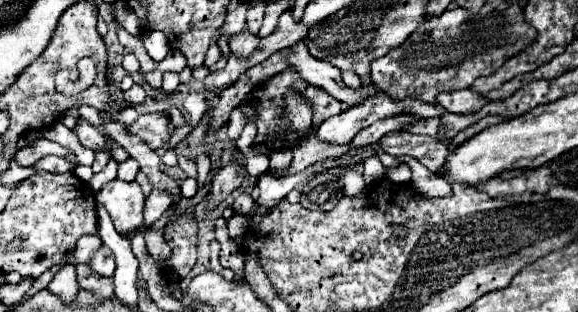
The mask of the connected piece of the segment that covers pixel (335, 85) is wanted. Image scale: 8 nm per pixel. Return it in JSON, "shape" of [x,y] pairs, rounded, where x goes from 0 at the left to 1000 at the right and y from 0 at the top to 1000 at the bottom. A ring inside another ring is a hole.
{"shape":[[[514,135],[510,147],[503,147],[503,160],[497,173],[497,199],[503,218],[510,218],[517,231],[517,244],[531,269],[559,282],[566,301],[573,301],[580,321],[587,321],[600,340],[621,340],[638,308],[649,308],[652,295],[659,295],[645,269],[635,282],[621,282],[621,288],[600,282],[593,269],[590,231],[583,218],[576,218],[573,205],[562,205],[559,192],[542,192],[542,179],[535,179],[528,135]]]}

